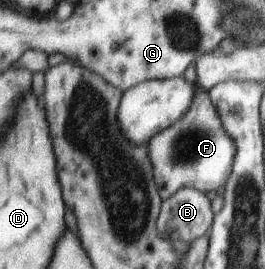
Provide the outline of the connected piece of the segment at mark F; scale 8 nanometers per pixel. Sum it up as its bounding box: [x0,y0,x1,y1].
[147,88,237,199]

